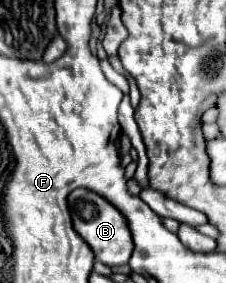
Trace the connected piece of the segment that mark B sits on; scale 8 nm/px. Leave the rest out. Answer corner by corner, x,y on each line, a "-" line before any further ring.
78,188
78,190
70,192
68,208
70,208
74,230
92,248
94,260
98,260
106,266
124,266
124,264
128,264
134,244
132,244
132,234
128,230
128,224
126,224
126,220
120,212
116,212
98,194
94,194
90,190
84,190
84,188

